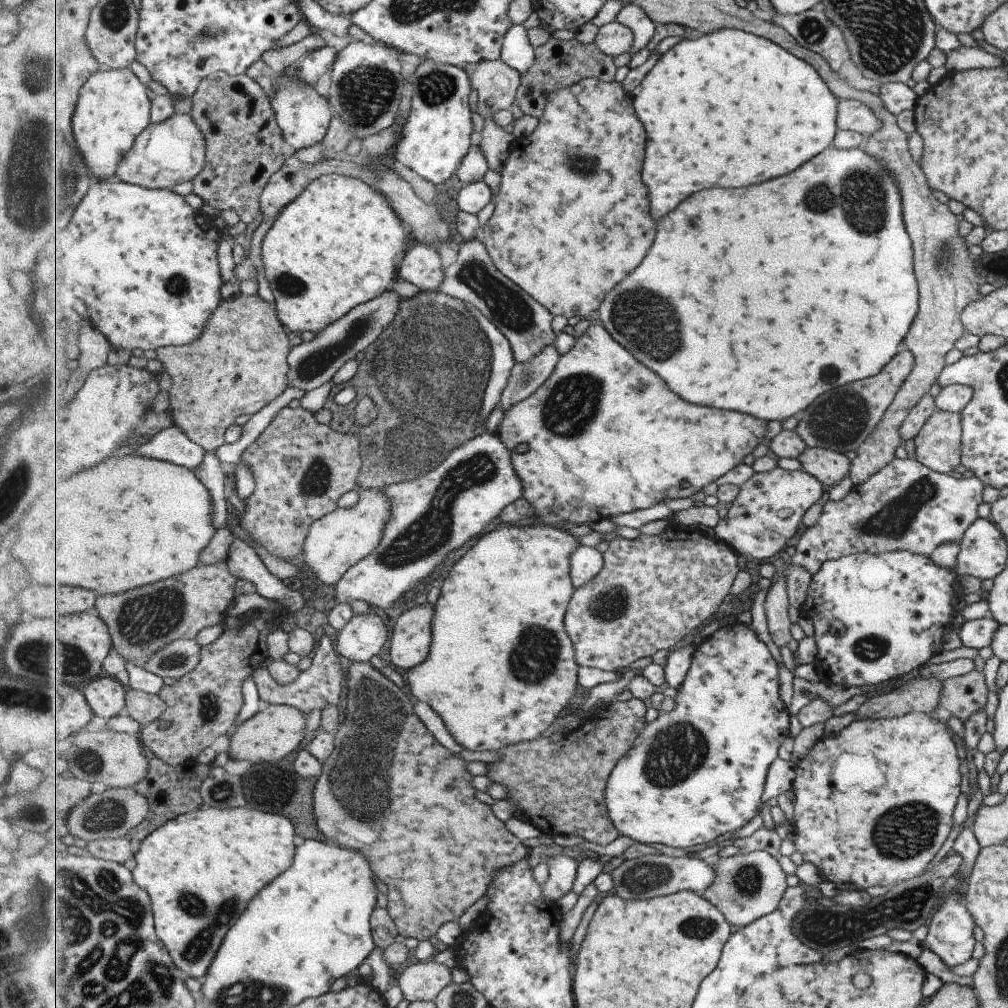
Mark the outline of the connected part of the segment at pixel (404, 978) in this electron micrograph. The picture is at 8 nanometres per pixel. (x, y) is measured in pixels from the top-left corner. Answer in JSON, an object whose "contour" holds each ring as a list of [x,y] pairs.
{"contour":[[[426,960],[407,967],[398,978],[398,982],[405,999],[411,1003],[435,1001],[454,980],[452,968],[434,960]]]}

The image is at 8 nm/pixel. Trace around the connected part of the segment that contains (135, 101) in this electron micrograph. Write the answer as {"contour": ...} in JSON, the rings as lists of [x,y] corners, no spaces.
{"contour":[[[130,68],[97,72],[80,91],[73,118],[73,134],[85,166],[93,172],[95,183],[105,184],[116,178],[121,160],[131,152],[137,138],[152,123],[152,100],[147,85]]]}

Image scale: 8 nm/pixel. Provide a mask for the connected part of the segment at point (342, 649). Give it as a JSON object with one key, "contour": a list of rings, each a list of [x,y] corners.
{"contour":[[[373,610],[369,614],[355,614],[335,637],[337,652],[350,661],[370,662],[389,647],[389,630],[385,624]]]}

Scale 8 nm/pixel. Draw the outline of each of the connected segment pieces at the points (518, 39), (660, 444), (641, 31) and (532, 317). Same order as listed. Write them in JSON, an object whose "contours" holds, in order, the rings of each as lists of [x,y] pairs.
{"contours":[[[[513,24],[503,38],[499,59],[523,75],[535,64],[535,50],[529,42],[527,30],[521,24]]],[[[593,322],[586,332],[577,338],[575,348],[567,354],[560,355],[555,372],[543,383],[543,386],[538,388],[527,400],[519,402],[509,412],[504,412],[503,419],[497,426],[496,434],[514,454],[512,457],[513,466],[515,466],[519,478],[523,480],[523,488],[525,488],[522,498],[531,502],[531,506],[535,508],[535,520],[533,519],[535,525],[493,530],[480,537],[476,544],[451,567],[441,585],[441,598],[435,605],[433,648],[423,664],[407,671],[407,682],[412,695],[417,700],[427,703],[436,712],[443,720],[452,738],[465,749],[497,752],[515,743],[538,739],[557,720],[561,710],[573,700],[580,685],[580,664],[576,659],[576,645],[573,646],[573,642],[565,630],[565,614],[567,614],[569,600],[573,598],[573,592],[576,591],[572,580],[571,558],[573,558],[573,552],[583,545],[577,539],[580,536],[570,534],[562,525],[595,524],[600,520],[607,520],[621,513],[651,508],[669,496],[675,499],[691,498],[697,492],[702,492],[701,489],[707,484],[719,480],[721,476],[725,476],[733,468],[743,464],[745,456],[751,454],[759,444],[764,444],[764,438],[767,438],[767,424],[768,421],[744,412],[703,408],[703,406],[695,406],[695,404],[685,402],[665,384],[665,380],[661,380],[661,376],[657,376],[651,368],[641,364],[633,356],[633,353],[629,352],[628,348],[621,346],[607,332],[603,323]]],[[[639,4],[625,6],[617,15],[616,21],[619,24],[624,24],[627,28],[631,28],[631,32],[636,36],[635,44],[628,52],[630,56],[635,52],[639,52],[641,48],[645,48],[655,36],[656,24]]],[[[482,235],[463,239],[456,252],[457,258],[445,269],[445,282],[437,291],[443,291],[479,308],[507,336],[517,363],[529,362],[545,346],[557,340],[552,323],[555,315],[496,267]]]]}

